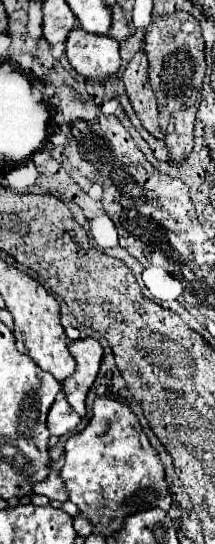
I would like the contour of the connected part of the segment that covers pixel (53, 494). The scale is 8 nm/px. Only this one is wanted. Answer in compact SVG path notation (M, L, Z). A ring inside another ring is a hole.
M50 468L50 478L46 482L40 482L38 486L34 486L34 492L36 494L44 494L50 500L56 500L56 502L68 500L66 488L62 486L62 480L58 478L58 470L54 470L54 468Z

